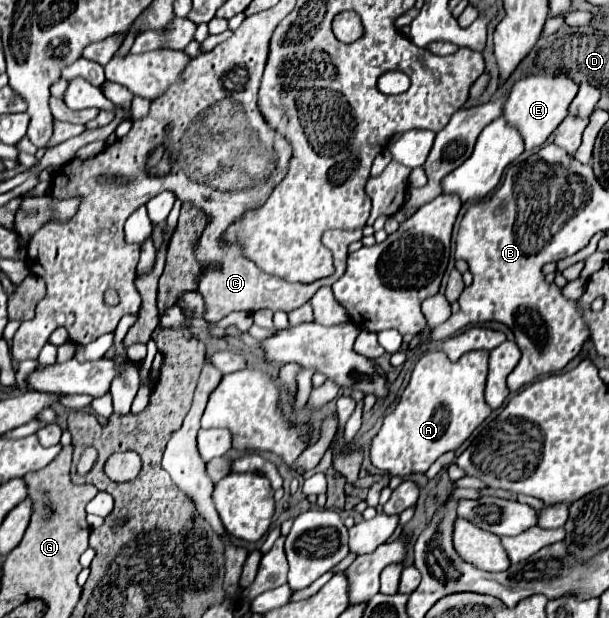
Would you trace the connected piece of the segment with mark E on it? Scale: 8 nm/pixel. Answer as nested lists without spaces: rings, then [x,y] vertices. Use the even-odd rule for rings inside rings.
[[[528,75],[520,81],[514,83],[506,103],[504,103],[504,111],[502,117],[518,129],[518,133],[524,139],[526,151],[530,149],[538,149],[544,145],[544,141],[552,135],[552,131],[566,119],[568,115],[568,105],[570,101],[576,97],[578,93],[578,85],[564,77],[546,77],[546,75]]]

